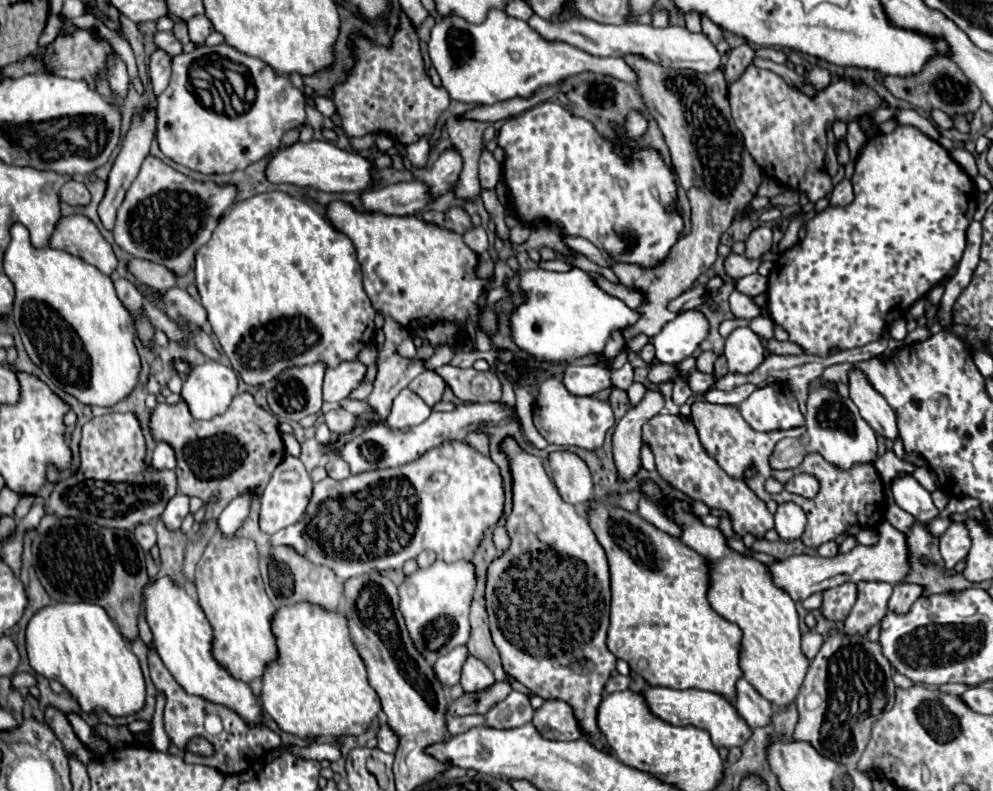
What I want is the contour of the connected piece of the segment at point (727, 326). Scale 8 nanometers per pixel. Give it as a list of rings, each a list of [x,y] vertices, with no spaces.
[[[736,319],[734,320],[724,320],[722,324],[720,324],[720,334],[726,338],[732,330],[736,330],[736,328],[744,327],[744,326],[749,326],[750,321],[744,320],[744,319]]]

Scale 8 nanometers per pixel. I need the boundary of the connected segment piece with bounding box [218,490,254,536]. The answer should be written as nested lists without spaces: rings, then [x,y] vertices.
[[[248,490],[240,496],[236,496],[220,514],[218,518],[218,530],[226,536],[234,534],[242,522],[248,518],[250,514],[250,502],[254,502],[254,490]]]

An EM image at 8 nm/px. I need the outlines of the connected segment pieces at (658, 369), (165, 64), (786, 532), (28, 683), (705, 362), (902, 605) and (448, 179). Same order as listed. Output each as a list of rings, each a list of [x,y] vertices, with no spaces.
[[[656,364],[656,366],[652,366],[650,368],[650,374],[648,374],[648,378],[650,378],[650,382],[654,382],[654,384],[662,384],[664,380],[670,380],[670,378],[676,378],[676,368],[672,366],[672,364]]]
[[[156,50],[150,58],[150,78],[152,78],[152,86],[154,86],[154,94],[160,96],[160,92],[168,86],[170,80],[170,68],[172,68],[172,58],[166,52]]]
[[[780,504],[774,514],[774,530],[778,532],[780,540],[792,542],[802,536],[806,528],[806,514],[798,504]]]
[[[26,672],[17,673],[12,678],[12,687],[17,691],[28,689],[35,685],[37,685],[35,677]]]
[[[702,352],[702,354],[698,356],[696,368],[698,368],[700,372],[712,374],[712,372],[714,372],[714,362],[716,362],[716,354],[714,354],[714,352]]]
[[[900,582],[900,584],[894,586],[894,594],[892,594],[892,598],[890,598],[890,606],[888,606],[888,608],[894,610],[894,612],[904,614],[904,612],[910,610],[910,606],[916,602],[916,598],[918,598],[922,592],[924,592],[924,588],[918,586],[918,584]]]
[[[450,146],[440,154],[440,158],[434,162],[432,168],[420,168],[420,170],[414,168],[414,176],[426,182],[430,186],[432,196],[438,198],[456,184],[460,170],[462,170],[462,156],[454,146]]]

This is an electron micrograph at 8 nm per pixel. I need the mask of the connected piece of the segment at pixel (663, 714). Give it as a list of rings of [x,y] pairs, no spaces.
[[[654,686],[654,688],[644,690],[644,696],[648,700],[652,714],[656,714],[658,718],[662,718],[664,722],[674,724],[674,726],[692,724],[696,728],[704,728],[710,734],[712,744],[716,748],[718,746],[724,746],[724,748],[744,746],[748,742],[748,738],[752,736],[752,728],[738,714],[736,706],[728,698],[724,698],[722,694],[706,692],[706,690],[672,690],[672,688]]]

